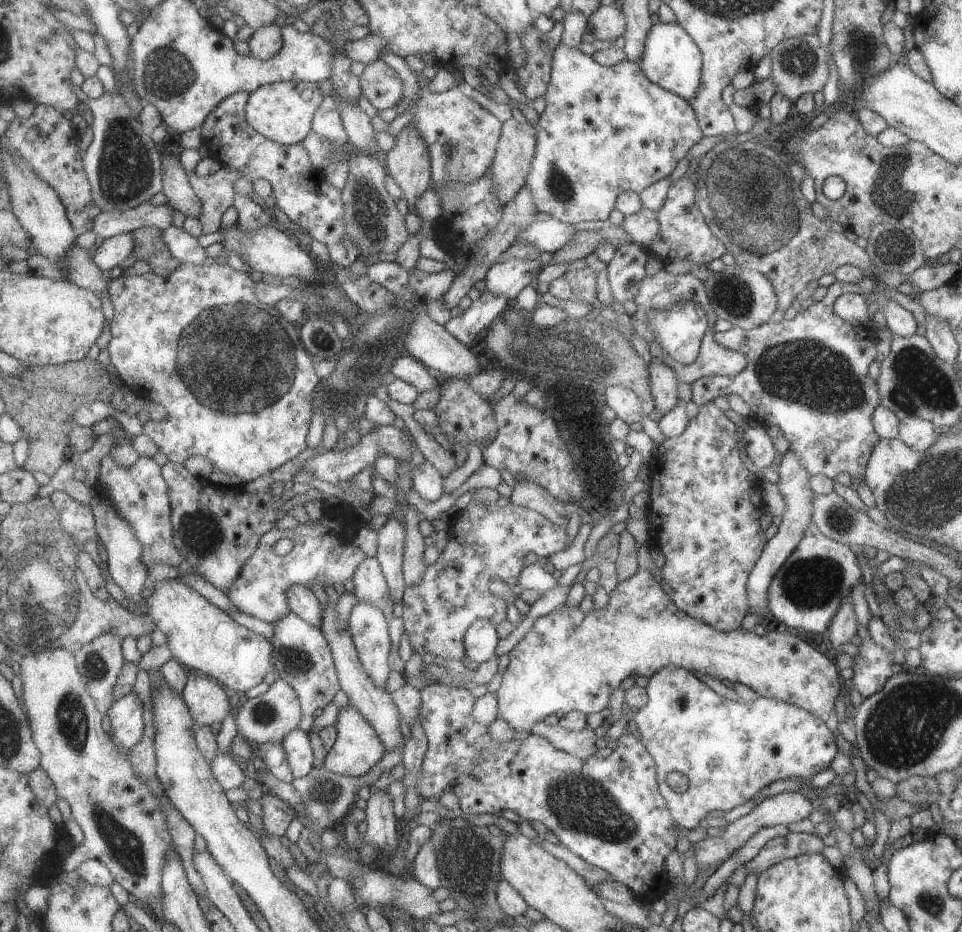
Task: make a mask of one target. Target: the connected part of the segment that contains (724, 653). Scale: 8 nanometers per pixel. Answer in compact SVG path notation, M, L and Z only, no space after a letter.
M639 568L628 580L618 582L609 594L608 604L600 610L583 613L574 603L567 602L539 617L509 656L510 663L497 692L498 718L509 723L517 736L533 734L538 723L559 710L564 715L572 711L585 715L599 713L613 702L613 694L617 694L617 688L625 678L650 678L657 670L668 666L691 668L713 679L745 685L761 697L790 703L817 717L828 714L844 690L839 684L835 664L807 642L791 635L789 630L780 628L766 632L764 636L756 636L753 631L745 631L741 627L727 633L711 629L711 626L680 612L651 574Z

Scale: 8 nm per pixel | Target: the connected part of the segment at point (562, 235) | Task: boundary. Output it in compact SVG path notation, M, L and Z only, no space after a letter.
M552 217L550 220L537 220L528 228L522 229L517 236L516 242L527 242L538 247L541 253L557 253L576 238L579 231L573 226L560 219Z

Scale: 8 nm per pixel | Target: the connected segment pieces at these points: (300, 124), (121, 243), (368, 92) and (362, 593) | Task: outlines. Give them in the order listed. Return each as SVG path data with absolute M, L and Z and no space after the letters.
M282 81L261 86L250 94L246 110L248 124L278 144L302 144L313 132L314 118L325 97L317 83L308 81Z
M133 233L121 234L111 239L105 239L95 250L93 261L101 271L108 272L121 264L121 260L134 254L136 248Z
M377 60L366 66L363 75L360 77L363 96L365 96L372 106L379 110L380 108L395 107L398 113L398 105L403 100L403 80L401 76L387 62Z
M377 556L367 558L357 570L353 579L356 599L375 603L386 612L386 616L394 620L398 617L393 602L390 600L389 586Z

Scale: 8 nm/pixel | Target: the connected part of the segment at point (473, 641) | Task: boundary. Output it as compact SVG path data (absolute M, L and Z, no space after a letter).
M481 618L467 632L467 656L478 664L491 660L495 656L495 652L497 652L499 634L497 634L495 625L491 620Z

